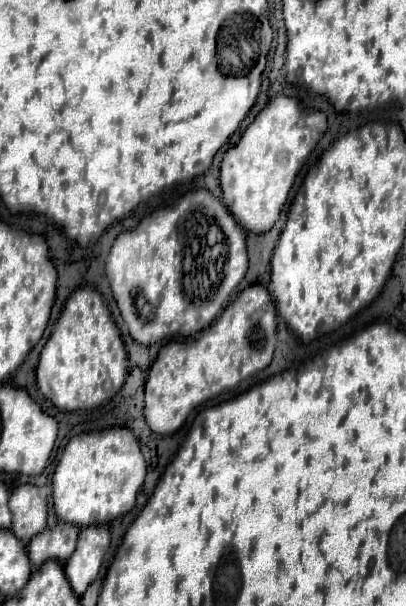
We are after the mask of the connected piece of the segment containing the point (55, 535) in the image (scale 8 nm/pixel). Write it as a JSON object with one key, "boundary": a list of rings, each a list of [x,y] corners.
{"boundary":[[[58,522],[56,526],[42,530],[42,534],[38,534],[38,538],[32,538],[28,544],[30,562],[34,566],[40,566],[48,558],[66,562],[74,552],[78,534],[80,534],[80,528],[70,526],[66,522]]]}

